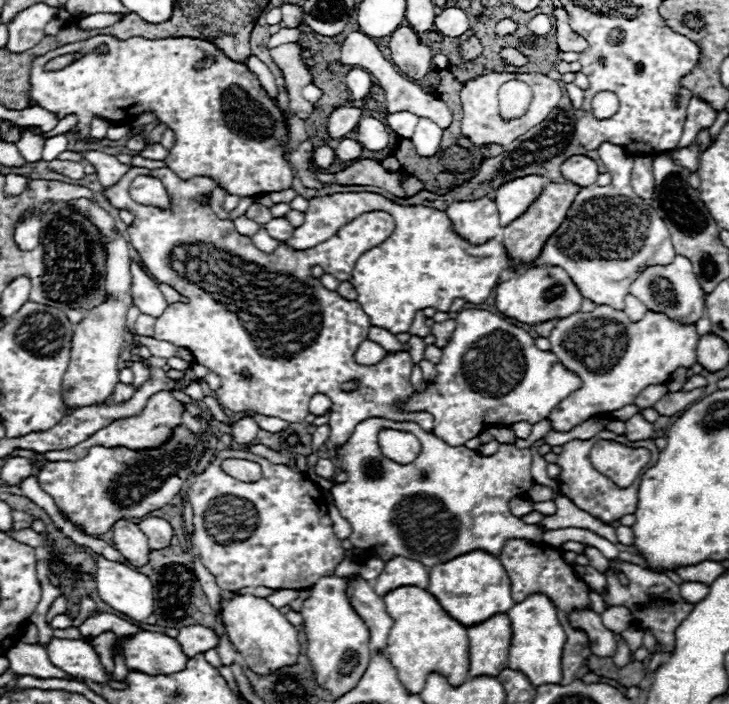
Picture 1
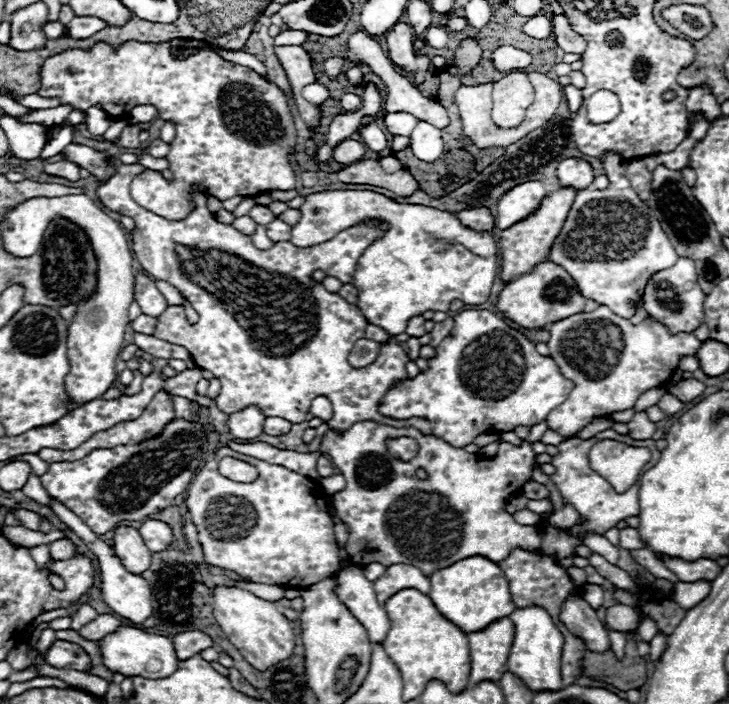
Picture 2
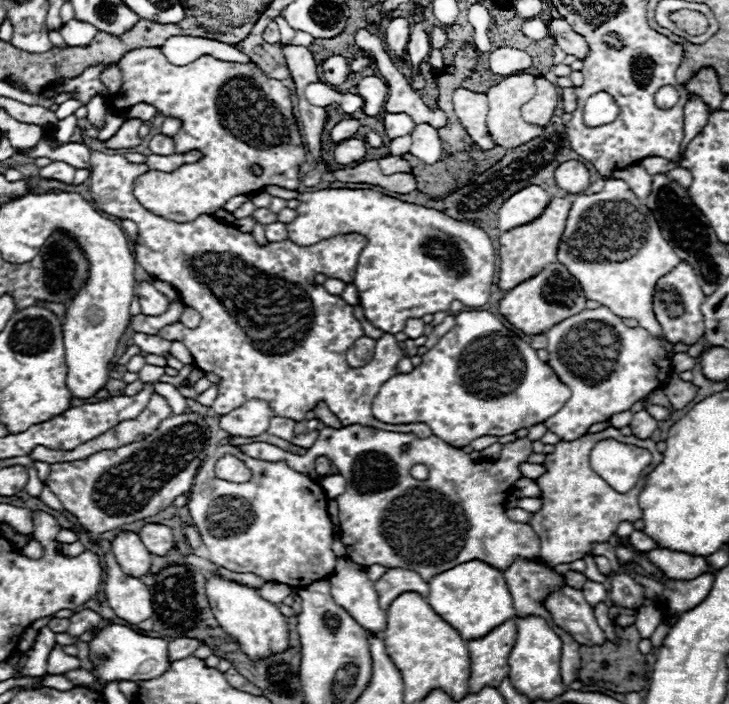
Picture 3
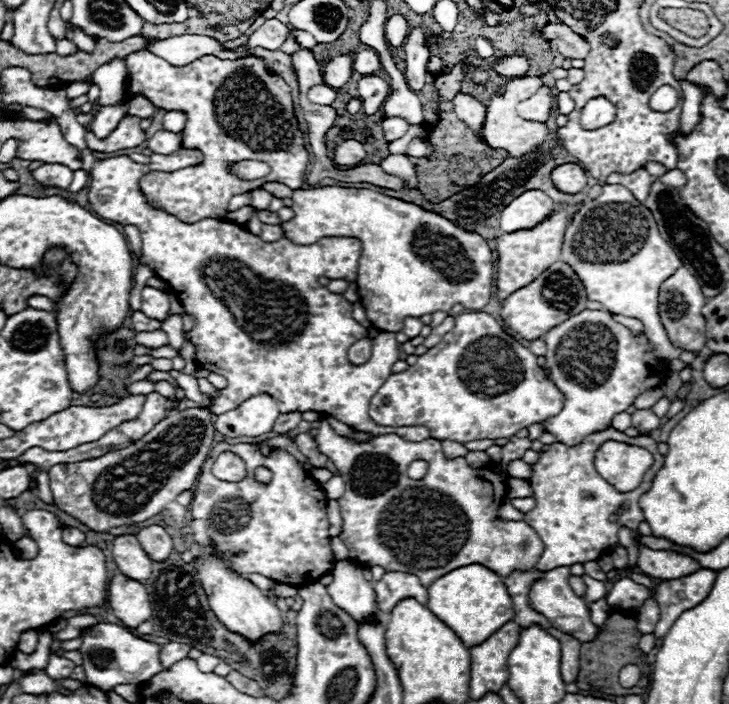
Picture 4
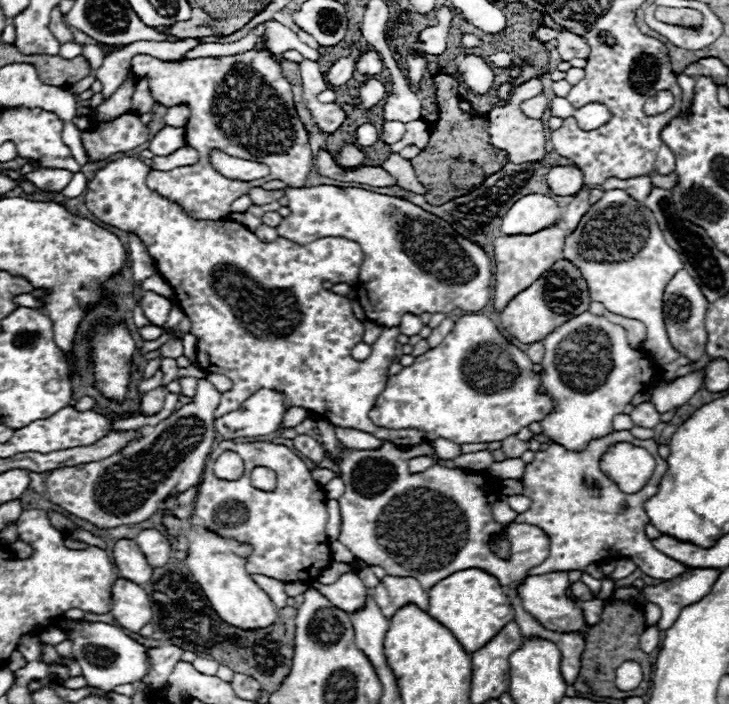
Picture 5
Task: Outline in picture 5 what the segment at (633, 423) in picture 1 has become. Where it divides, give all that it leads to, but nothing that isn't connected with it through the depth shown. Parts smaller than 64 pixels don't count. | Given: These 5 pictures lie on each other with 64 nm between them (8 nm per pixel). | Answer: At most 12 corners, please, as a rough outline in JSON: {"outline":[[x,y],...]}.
{"outline":[[652,402],[636,406],[630,414],[634,426],[654,428],[660,414]]}

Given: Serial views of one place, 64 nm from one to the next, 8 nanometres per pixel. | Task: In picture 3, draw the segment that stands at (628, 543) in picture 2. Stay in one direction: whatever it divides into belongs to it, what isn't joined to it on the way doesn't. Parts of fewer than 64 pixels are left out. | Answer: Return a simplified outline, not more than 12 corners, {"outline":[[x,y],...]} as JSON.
{"outline":[[634,530],[628,542],[636,550],[648,552],[656,544],[644,532]]}

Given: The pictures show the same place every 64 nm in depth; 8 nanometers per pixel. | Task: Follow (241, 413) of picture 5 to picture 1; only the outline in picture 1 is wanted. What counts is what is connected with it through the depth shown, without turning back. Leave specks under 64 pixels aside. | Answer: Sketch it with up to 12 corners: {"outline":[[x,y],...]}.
{"outline":[[252,418],[234,422],[236,444],[250,444],[260,426]]}

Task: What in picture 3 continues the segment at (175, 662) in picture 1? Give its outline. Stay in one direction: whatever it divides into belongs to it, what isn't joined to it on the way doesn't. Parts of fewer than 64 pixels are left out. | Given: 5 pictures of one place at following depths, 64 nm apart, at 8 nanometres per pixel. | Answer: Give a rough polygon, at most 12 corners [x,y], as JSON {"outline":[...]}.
{"outline":[[112,624],[90,640],[94,676],[150,680],[170,668],[166,640]]}

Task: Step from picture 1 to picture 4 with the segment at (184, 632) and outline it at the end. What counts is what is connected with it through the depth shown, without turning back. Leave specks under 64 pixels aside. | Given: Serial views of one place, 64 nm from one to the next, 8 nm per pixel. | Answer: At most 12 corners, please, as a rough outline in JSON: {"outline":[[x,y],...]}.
{"outline":[[168,642],[160,652],[164,668],[186,658],[190,644]]}

